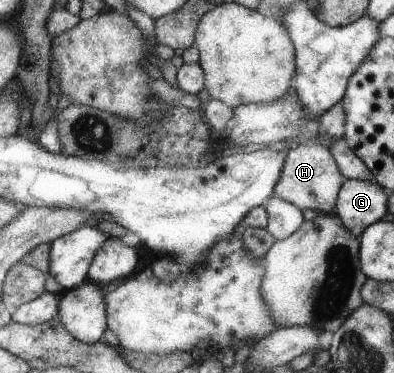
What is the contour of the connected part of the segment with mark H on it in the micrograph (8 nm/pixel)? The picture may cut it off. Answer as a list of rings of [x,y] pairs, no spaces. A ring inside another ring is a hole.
[[[318,142],[298,144],[295,149],[289,150],[283,163],[282,173],[271,191],[272,197],[290,202],[301,211],[319,211],[320,214],[329,214],[335,207],[339,187],[346,181],[334,156],[326,146]]]

